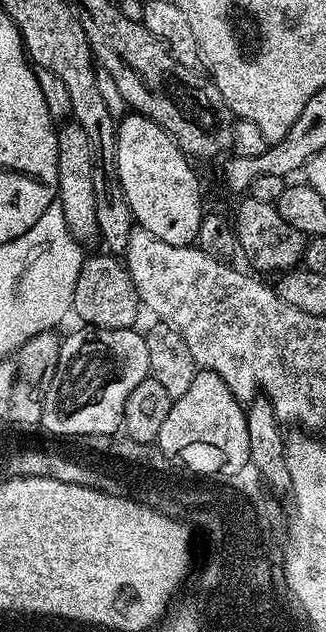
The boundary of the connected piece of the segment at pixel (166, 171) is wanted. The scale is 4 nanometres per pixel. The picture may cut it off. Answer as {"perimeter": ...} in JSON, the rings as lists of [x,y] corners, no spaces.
{"perimeter":[[[134,112],[117,122],[117,176],[129,200],[131,217],[165,244],[189,246],[194,243],[197,228],[205,213],[199,178],[190,166],[188,155],[165,132],[143,114]]]}

